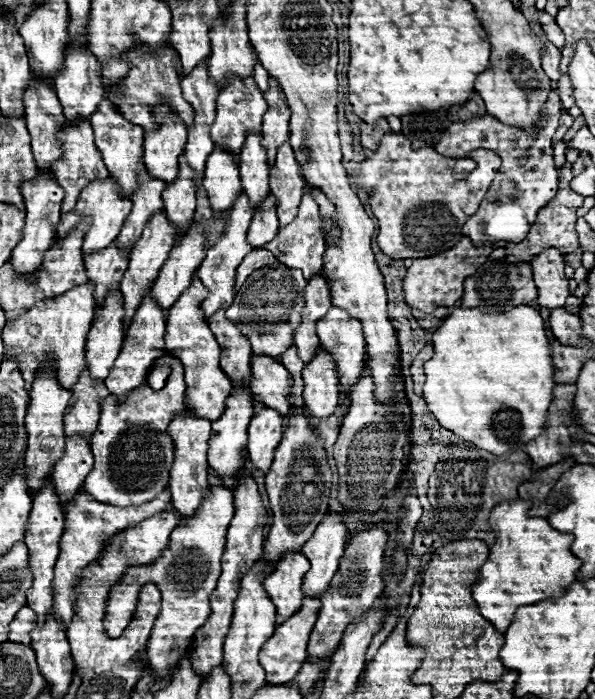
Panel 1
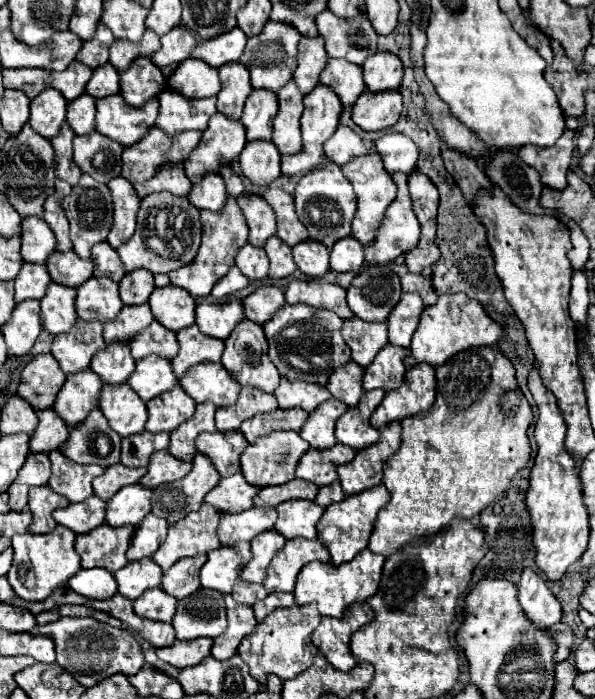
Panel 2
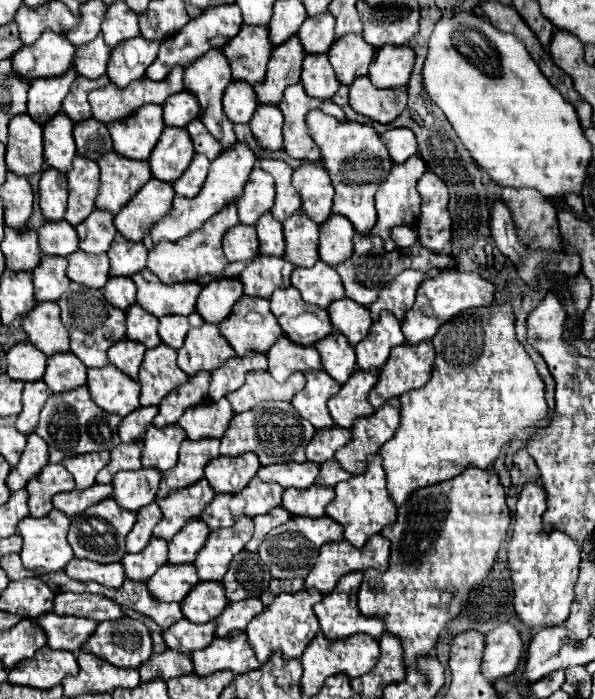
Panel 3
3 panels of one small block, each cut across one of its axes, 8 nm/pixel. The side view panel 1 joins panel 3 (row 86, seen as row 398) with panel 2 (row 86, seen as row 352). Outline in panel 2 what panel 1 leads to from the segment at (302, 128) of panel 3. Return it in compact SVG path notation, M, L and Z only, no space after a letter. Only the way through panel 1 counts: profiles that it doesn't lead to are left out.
M290 80L278 94L280 110L274 118L272 140L276 142L276 146L282 154L302 152L302 136L300 136L302 98L304 98L304 94L298 90L294 80Z

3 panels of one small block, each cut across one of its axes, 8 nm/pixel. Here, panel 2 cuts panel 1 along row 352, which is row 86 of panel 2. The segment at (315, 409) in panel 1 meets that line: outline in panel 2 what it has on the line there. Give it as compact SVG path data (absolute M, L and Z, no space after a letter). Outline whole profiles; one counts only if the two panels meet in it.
M318 84L308 96L304 96L304 114L302 114L302 138L304 138L304 150L296 156L282 156L282 172L284 174L304 174L308 170L314 170L316 166L320 166L320 162L324 160L324 150L322 150L322 142L326 142L326 138L330 138L338 126L340 120L340 112L342 112L342 102L336 96L336 92L324 84Z

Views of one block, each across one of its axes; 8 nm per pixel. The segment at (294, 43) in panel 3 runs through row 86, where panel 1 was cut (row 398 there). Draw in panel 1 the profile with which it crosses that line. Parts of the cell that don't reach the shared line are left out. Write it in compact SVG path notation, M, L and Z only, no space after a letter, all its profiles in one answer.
M252 356L250 368L252 368L250 390L254 394L254 400L262 402L266 408L274 408L282 414L288 414L292 374L280 362L268 360L268 356Z

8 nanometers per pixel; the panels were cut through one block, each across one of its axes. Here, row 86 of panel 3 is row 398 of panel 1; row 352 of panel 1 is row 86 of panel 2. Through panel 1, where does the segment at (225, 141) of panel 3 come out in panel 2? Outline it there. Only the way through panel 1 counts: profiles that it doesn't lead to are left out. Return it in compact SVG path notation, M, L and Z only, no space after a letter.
M184 60L168 78L168 88L186 98L208 98L220 92L218 70L204 60Z

